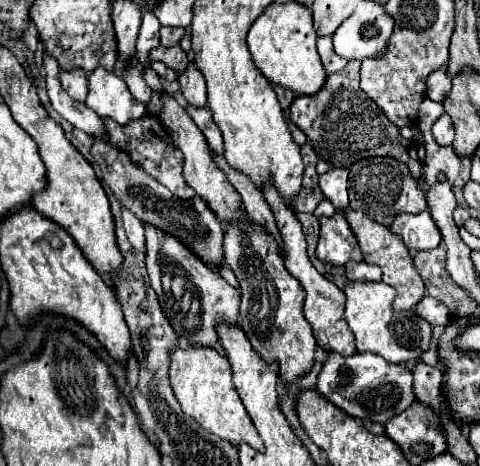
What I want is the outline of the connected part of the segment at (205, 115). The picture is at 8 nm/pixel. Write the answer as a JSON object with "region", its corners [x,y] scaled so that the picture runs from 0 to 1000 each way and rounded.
{"region":[[[392,223],[388,227],[388,240],[408,262],[408,270],[421,279],[421,288],[429,292],[438,322],[446,322],[450,330],[463,330],[467,326],[463,322],[463,288],[458,288],[458,279],[454,279],[454,270],[450,270],[450,262],[442,253],[442,236],[433,227],[408,232],[408,227],[396,227]]]}

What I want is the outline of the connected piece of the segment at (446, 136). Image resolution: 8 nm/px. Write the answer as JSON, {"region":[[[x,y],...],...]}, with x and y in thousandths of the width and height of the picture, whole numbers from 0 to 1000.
{"region":[[[921,245],[904,266],[900,266],[900,288],[904,300],[921,313],[933,313],[946,296],[946,279],[942,279],[942,258],[933,253],[933,245]]]}

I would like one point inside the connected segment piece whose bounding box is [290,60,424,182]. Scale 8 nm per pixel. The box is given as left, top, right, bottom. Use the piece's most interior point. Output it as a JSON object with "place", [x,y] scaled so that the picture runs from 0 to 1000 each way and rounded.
{"place":[729,270]}

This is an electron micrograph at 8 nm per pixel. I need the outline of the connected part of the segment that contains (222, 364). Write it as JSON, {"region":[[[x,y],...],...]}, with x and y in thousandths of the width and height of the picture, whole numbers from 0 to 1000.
{"region":[[[392,738],[388,747],[363,747],[354,755],[354,824],[358,824],[367,858],[375,863],[379,884],[408,897],[417,914],[425,914],[433,927],[483,948],[488,957],[496,957],[500,948],[513,948],[533,966],[550,961],[546,940],[533,914],[525,910],[483,824],[479,777],[450,747],[417,742],[417,738]]]}

